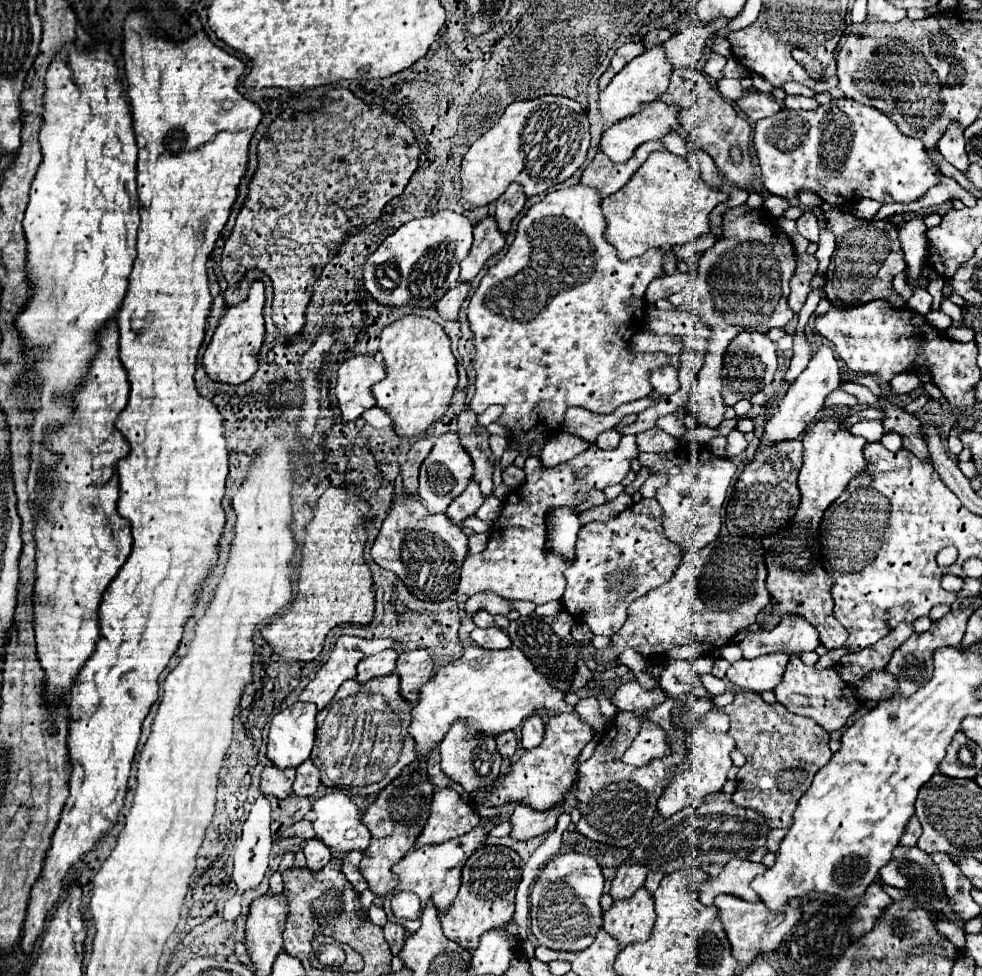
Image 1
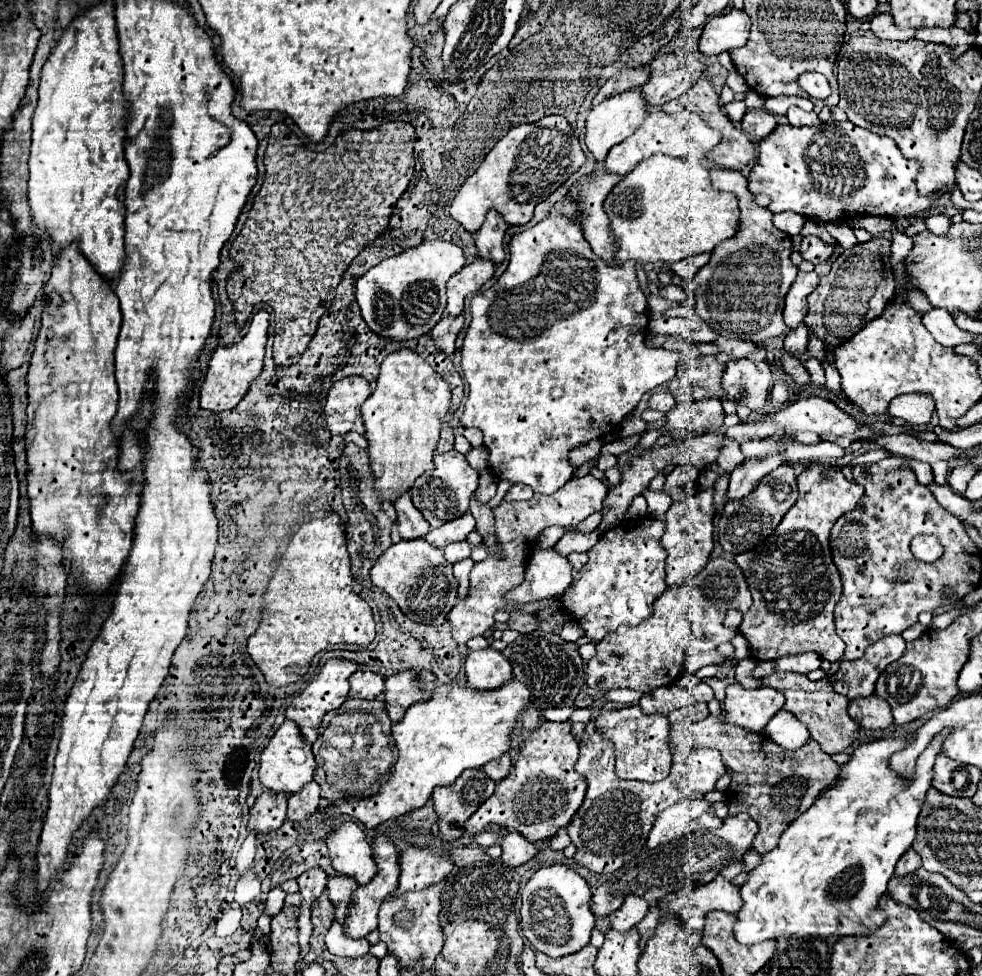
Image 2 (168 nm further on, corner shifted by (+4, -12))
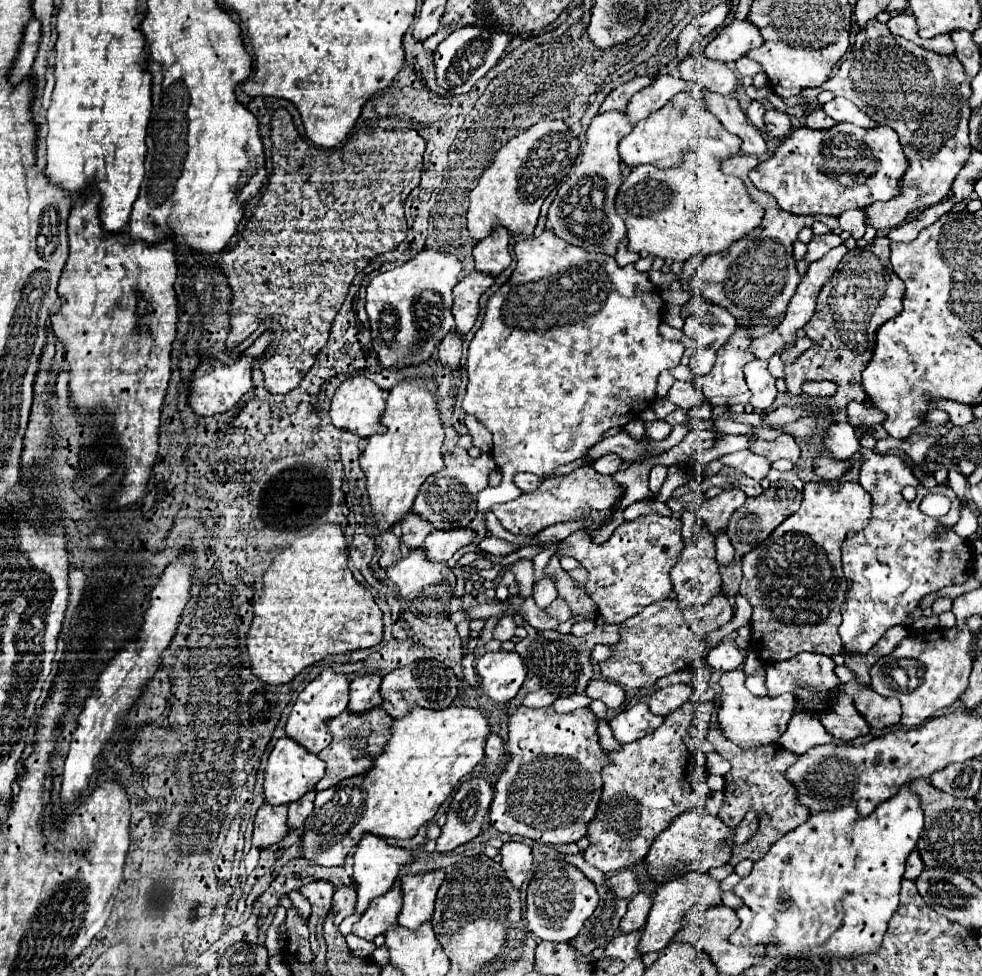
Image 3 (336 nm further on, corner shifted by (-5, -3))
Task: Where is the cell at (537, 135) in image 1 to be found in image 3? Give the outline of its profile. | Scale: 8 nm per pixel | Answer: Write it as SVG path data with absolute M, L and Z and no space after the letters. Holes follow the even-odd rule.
M541 119L509 139L497 151L493 163L483 171L475 189L469 191L467 229L471 237L477 241L485 239L495 223L507 227L511 233L531 235L545 197L569 173L579 155L579 147L581 141L571 133L563 119Z

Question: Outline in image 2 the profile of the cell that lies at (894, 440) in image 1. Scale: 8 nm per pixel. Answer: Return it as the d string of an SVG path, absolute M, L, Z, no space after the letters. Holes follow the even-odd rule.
M912 460L912 462L910 462L910 468L916 472L916 478L918 478L918 482L920 482L922 486L928 486L930 480L934 480L930 464L926 464L926 462L918 462L918 460Z

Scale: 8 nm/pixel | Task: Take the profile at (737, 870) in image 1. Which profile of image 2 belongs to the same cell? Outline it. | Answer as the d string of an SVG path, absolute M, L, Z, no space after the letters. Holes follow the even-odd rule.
M720 874L694 890L676 890L666 894L660 902L660 918L672 914L682 920L682 924L688 930L702 930L704 928L704 916L712 910L722 910L736 914L742 908L742 898L738 892L738 886L722 878Z

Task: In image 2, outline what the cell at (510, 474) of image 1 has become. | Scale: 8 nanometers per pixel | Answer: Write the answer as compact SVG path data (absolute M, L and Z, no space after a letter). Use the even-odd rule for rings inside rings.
M512 484L504 498L506 500L528 500L528 498L532 498L532 494L534 492L526 484Z

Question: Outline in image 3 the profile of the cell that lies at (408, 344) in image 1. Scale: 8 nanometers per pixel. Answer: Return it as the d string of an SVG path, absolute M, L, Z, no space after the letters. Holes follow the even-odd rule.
M435 377L399 381L389 389L385 403L387 405L381 415L381 425L385 425L387 431L381 435L371 435L369 445L359 457L359 463L367 475L367 491L373 513L379 527L383 529L401 521L403 515L411 511L423 481L443 467L441 445L445 439L445 425L437 407Z

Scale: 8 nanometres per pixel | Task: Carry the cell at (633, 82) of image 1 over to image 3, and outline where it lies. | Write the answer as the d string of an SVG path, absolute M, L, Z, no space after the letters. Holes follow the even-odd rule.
M611 109L593 117L587 129L587 141L581 151L581 161L569 171L565 181L559 185L557 195L547 213L547 227L551 227L561 239L585 247L587 251L603 251L615 255L617 243L625 237L625 223L615 213L615 193L621 185L619 169L619 141L633 129L627 111Z

